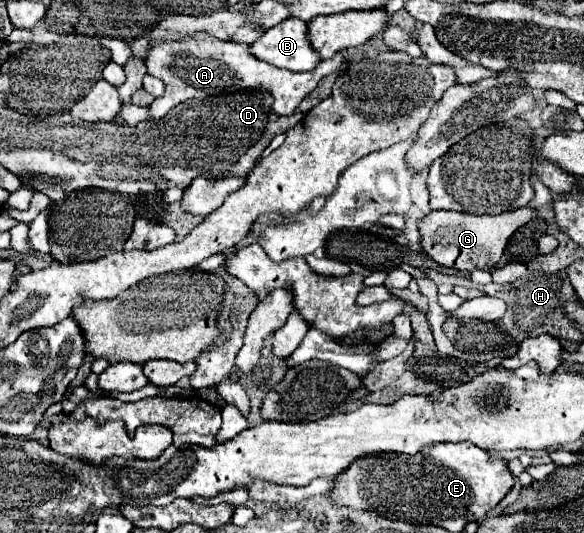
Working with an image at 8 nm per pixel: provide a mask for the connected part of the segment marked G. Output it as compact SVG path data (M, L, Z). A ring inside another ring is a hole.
M530 206L516 208L498 216L476 216L476 214L460 214L460 212L444 212L444 210L430 212L420 222L422 248L434 262L448 268L456 268L462 272L470 272L474 268L492 270L500 260L510 236L518 228L532 222L534 218L536 218L536 210Z

